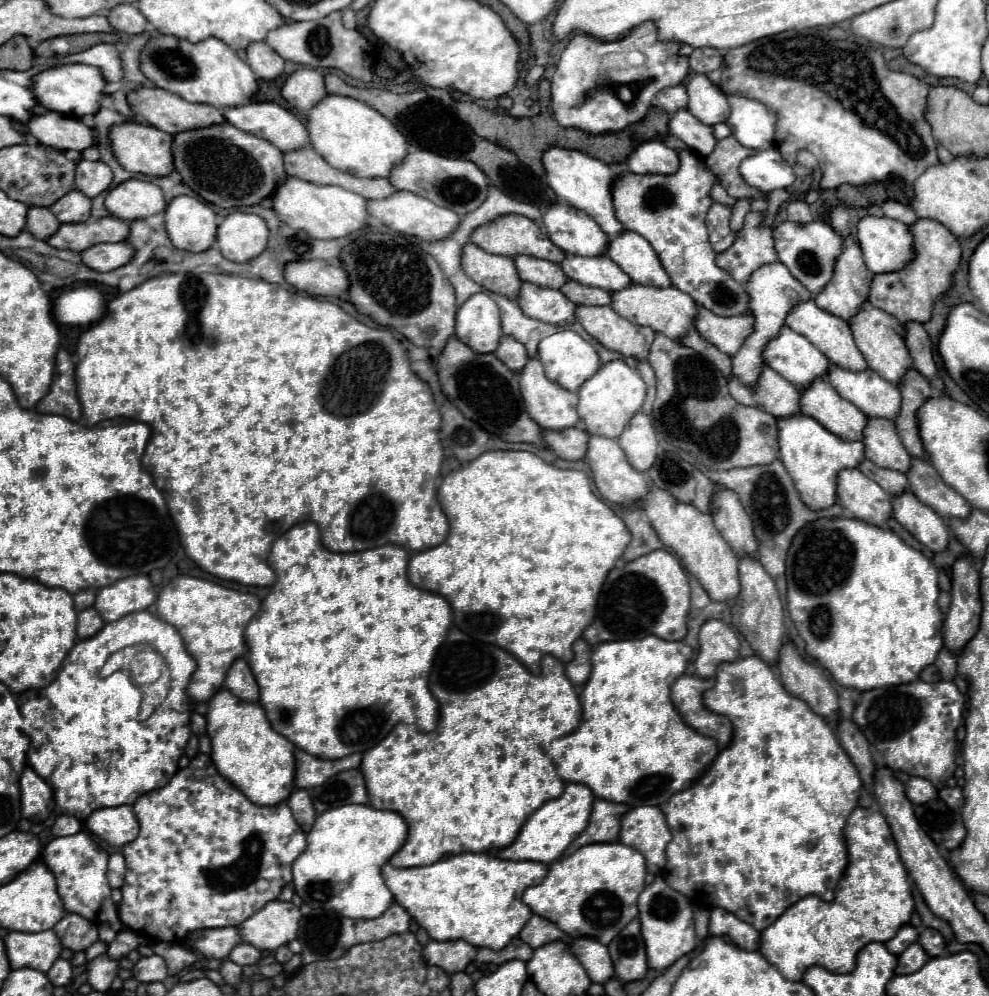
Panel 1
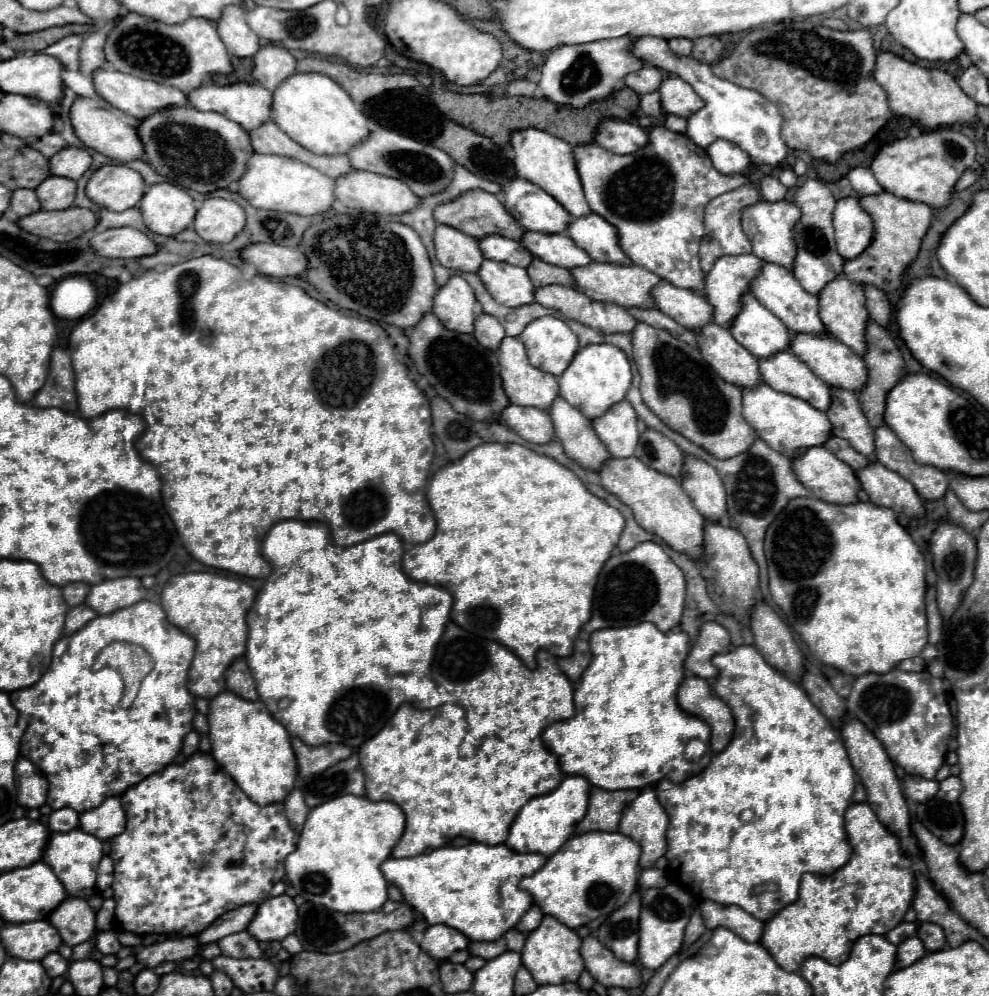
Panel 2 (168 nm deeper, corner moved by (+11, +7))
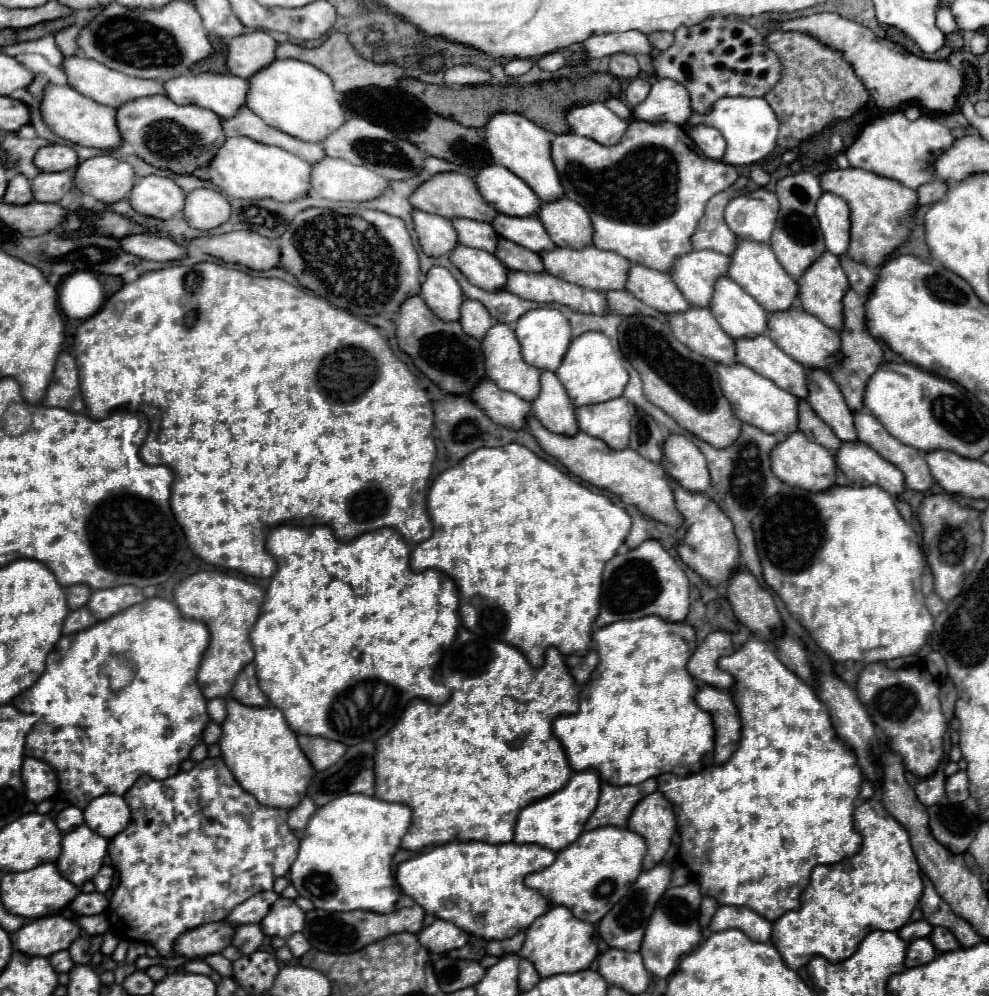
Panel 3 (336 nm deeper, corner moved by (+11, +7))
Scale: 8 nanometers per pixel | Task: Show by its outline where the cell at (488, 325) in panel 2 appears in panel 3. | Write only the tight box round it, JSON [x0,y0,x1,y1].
[460,299,492,339]

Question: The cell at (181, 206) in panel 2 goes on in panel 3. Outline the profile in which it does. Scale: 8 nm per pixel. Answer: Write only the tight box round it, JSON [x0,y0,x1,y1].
[130,175,184,219]

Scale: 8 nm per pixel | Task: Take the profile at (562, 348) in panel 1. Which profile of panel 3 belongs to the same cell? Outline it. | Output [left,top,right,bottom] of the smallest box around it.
[514,307,572,371]

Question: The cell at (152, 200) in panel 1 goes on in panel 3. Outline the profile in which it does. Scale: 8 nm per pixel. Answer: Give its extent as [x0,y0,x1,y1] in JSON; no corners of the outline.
[74,155,136,205]

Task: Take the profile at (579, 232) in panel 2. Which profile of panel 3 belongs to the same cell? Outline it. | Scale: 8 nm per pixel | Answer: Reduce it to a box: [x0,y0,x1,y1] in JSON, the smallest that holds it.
[538,197,592,249]

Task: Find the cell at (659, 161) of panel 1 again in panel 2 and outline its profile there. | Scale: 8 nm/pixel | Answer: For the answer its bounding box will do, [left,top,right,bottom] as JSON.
[596,119,650,155]

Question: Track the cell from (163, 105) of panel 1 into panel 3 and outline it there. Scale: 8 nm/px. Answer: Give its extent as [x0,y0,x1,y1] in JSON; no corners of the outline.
[62,55,160,107]

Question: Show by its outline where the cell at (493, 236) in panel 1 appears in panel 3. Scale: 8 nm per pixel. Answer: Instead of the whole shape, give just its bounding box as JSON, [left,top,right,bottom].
[410,171,496,223]

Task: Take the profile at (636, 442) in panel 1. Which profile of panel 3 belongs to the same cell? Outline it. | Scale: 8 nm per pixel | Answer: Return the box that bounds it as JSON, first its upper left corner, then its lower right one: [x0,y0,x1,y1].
[574,397,632,449]

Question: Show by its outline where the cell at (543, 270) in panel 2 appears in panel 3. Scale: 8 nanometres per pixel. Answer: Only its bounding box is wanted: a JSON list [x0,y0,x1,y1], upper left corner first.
[494,237,544,273]

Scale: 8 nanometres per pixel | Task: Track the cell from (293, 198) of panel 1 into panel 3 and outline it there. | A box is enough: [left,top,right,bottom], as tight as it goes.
[204,137,310,201]

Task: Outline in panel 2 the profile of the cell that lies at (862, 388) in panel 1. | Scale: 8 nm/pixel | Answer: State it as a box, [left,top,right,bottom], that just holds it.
[790,333,868,393]

